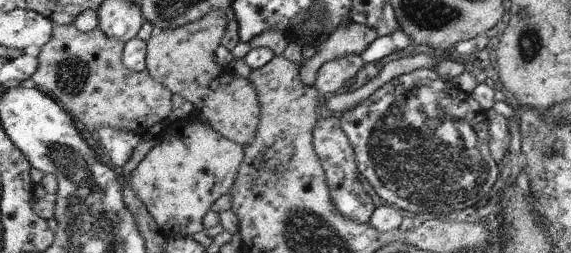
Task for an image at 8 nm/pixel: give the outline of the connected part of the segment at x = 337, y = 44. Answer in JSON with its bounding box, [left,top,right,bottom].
[300,20,377,83]

